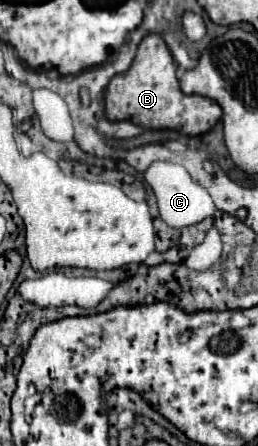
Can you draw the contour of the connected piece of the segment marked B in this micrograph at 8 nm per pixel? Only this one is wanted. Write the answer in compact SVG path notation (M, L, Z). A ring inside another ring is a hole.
M147 34L137 48L131 68L111 78L105 90L105 116L109 120L129 120L153 130L181 130L187 136L209 132L223 114L219 104L199 94L183 94L175 70L177 66L163 38L159 34Z

